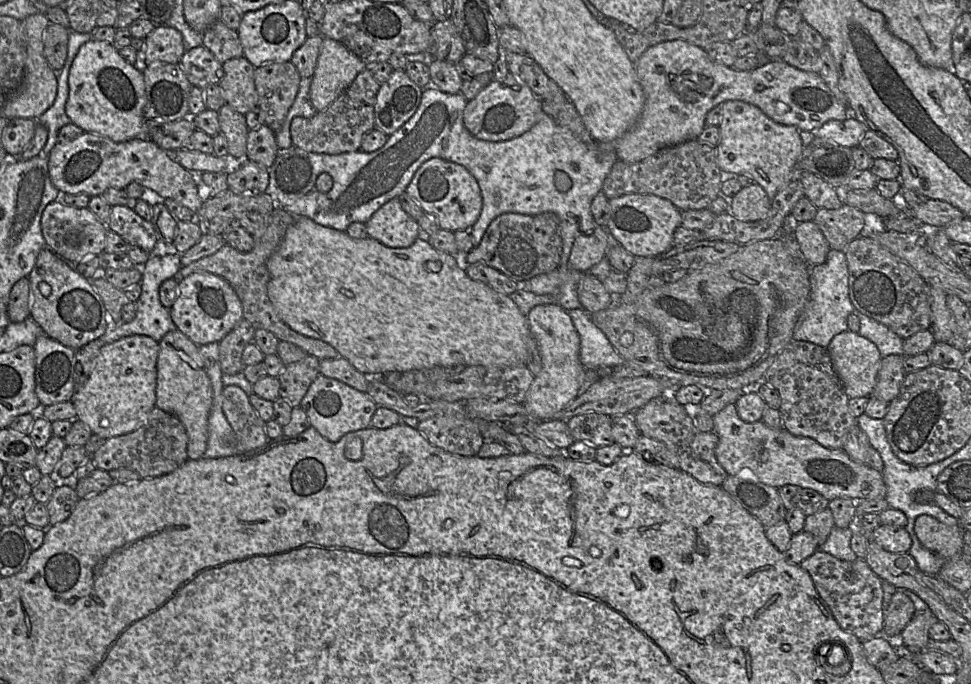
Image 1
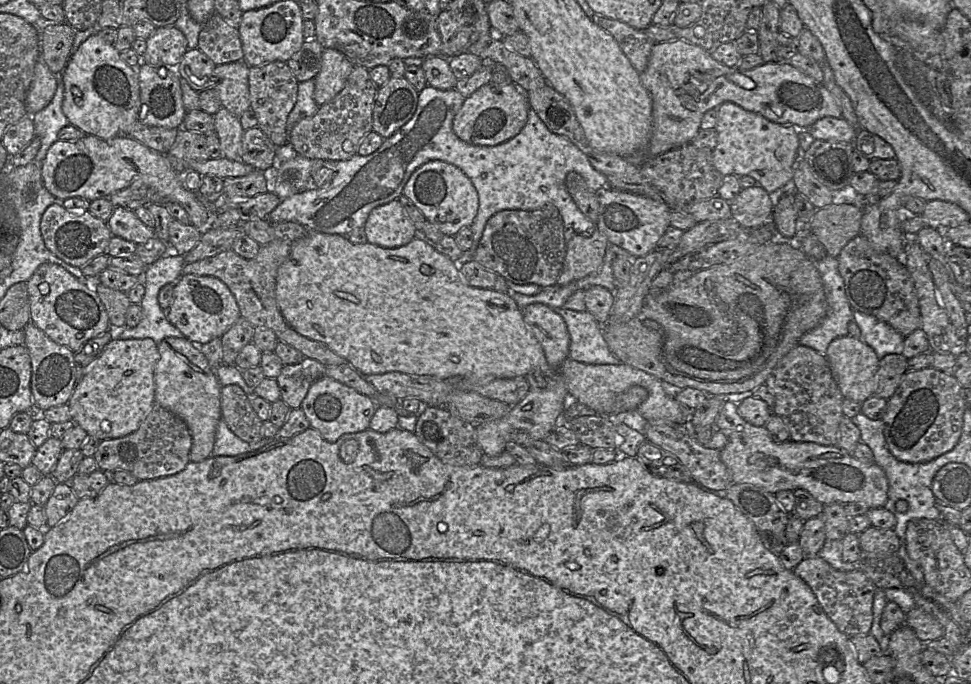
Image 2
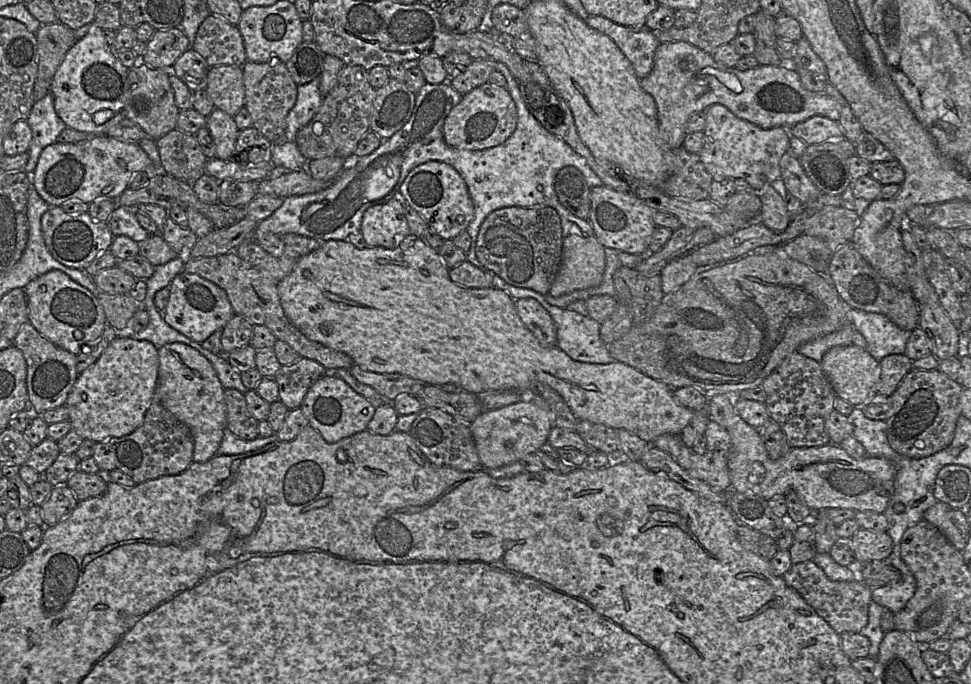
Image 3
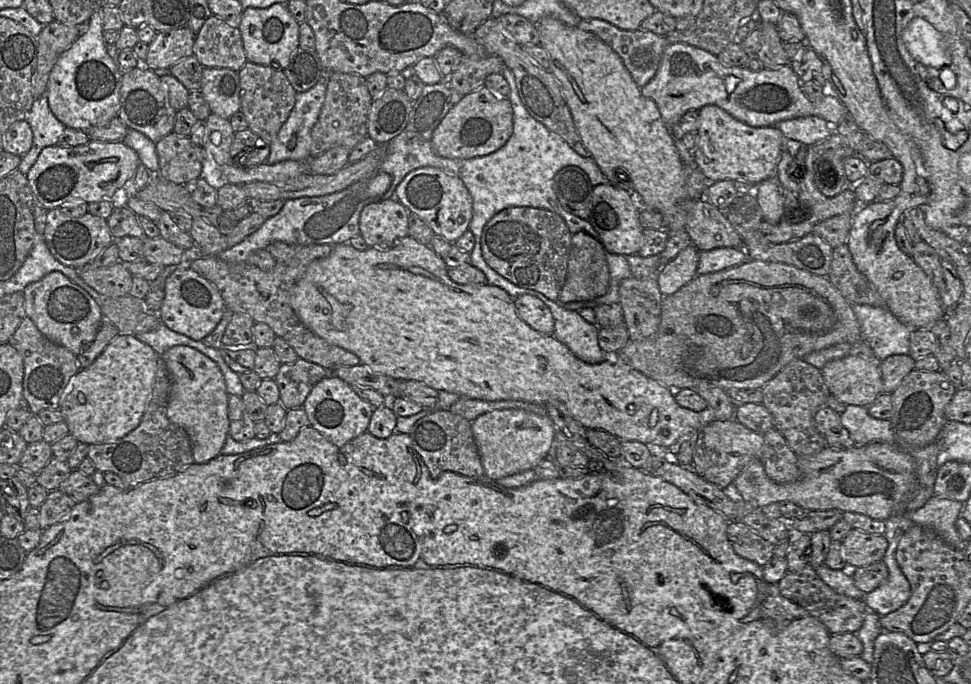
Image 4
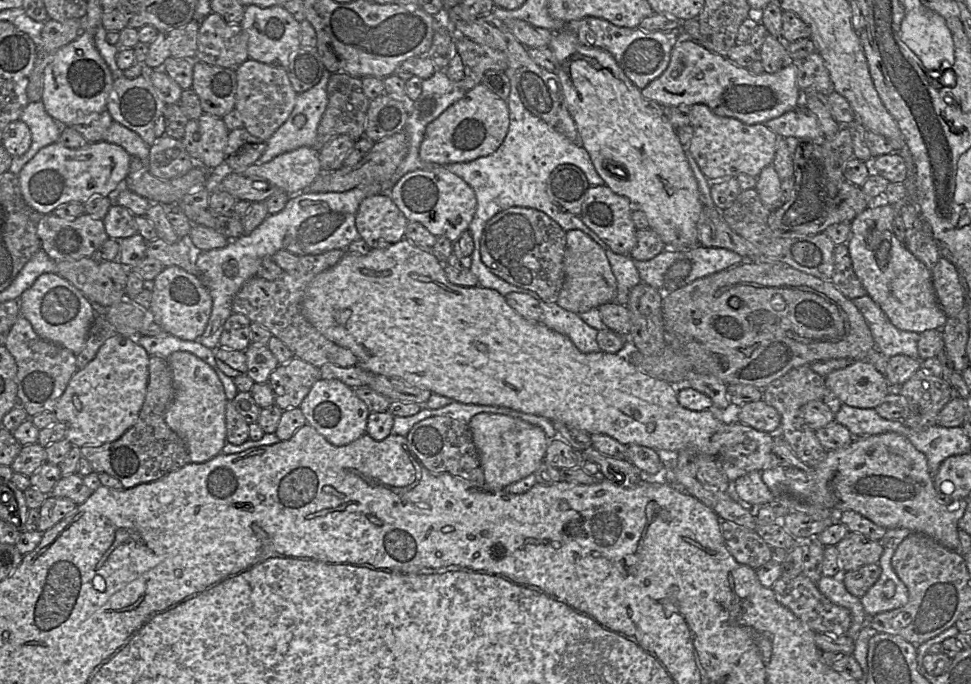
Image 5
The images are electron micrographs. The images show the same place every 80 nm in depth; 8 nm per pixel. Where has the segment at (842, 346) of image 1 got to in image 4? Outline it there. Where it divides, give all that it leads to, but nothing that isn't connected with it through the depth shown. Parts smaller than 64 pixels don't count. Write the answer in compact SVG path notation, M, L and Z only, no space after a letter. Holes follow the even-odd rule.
M851 355L829 361L821 373L830 394L838 401L868 407L883 393L880 362Z

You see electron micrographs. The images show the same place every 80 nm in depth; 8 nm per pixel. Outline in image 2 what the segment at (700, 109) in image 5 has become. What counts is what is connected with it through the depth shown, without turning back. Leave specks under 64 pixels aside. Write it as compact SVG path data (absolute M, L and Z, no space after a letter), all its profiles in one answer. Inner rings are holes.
M731 102L722 103L717 110L718 118L714 128L717 134L717 144L712 150L712 162L722 176L749 176L768 194L776 193L792 182L796 165L802 157L796 127L776 124L760 114L747 111Z

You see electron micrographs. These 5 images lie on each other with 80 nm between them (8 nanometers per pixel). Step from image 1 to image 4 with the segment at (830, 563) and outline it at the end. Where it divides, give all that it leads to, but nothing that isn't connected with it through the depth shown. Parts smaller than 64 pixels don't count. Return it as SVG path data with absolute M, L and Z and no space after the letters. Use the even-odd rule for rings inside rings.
M810 564L797 572L787 572L777 585L782 596L800 605L817 618L831 635L846 632L855 633L863 625L866 610L864 600L854 599L836 592L821 580L815 568Z

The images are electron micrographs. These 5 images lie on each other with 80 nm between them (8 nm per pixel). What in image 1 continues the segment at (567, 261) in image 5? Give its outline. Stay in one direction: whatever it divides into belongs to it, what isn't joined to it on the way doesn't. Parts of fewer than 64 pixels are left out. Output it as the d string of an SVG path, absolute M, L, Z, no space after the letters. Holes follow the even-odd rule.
M597 226L592 234L577 236L569 257L569 266L574 270L588 272L606 256L607 250L607 230Z

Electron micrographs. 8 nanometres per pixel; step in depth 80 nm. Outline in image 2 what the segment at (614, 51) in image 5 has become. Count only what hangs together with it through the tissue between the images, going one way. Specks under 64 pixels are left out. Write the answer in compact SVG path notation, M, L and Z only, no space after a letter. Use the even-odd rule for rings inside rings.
M595 13L592 21L611 34L637 72L643 72L648 64L654 42L644 30L637 30L621 21Z

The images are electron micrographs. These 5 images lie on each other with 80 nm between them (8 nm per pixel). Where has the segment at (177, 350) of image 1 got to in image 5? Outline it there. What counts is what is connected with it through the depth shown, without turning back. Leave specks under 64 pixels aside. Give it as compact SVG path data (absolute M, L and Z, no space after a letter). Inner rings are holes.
M174 352L167 362L173 378L174 398L166 411L165 422L186 444L191 462L207 462L222 453L227 442L228 400L223 384L209 364L189 352Z

